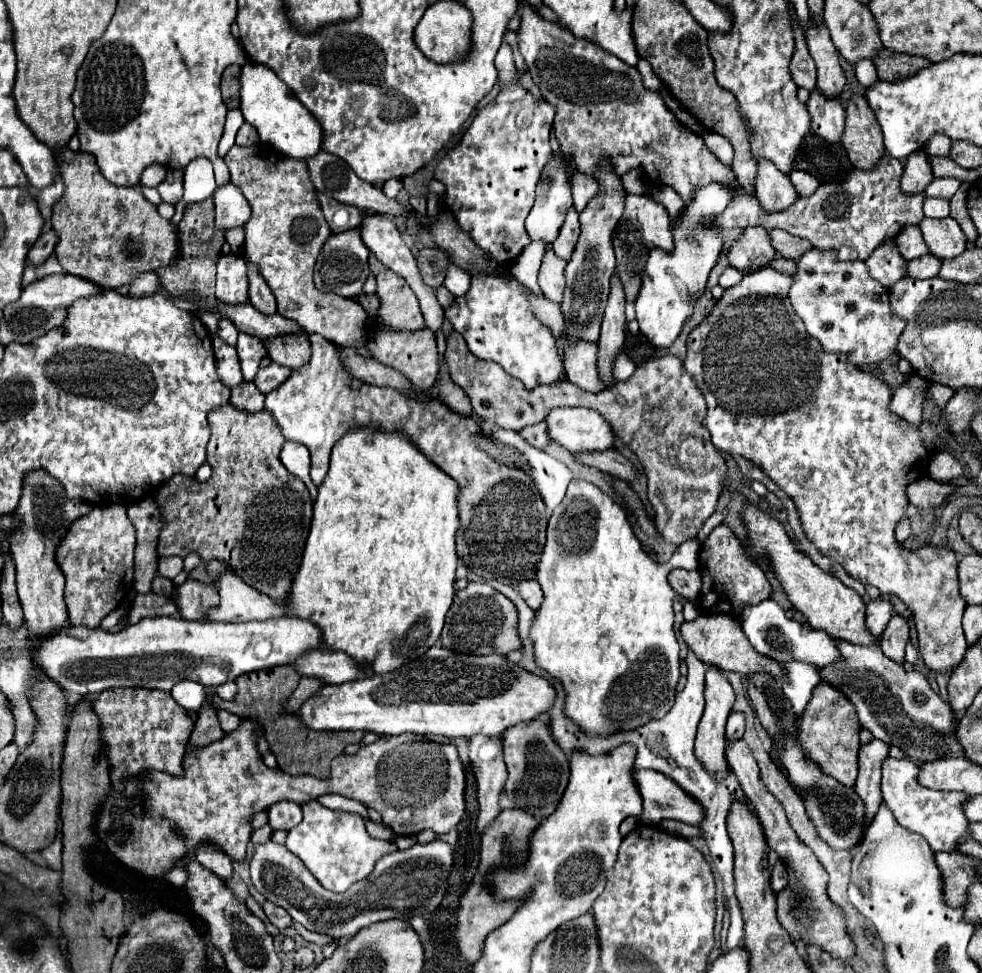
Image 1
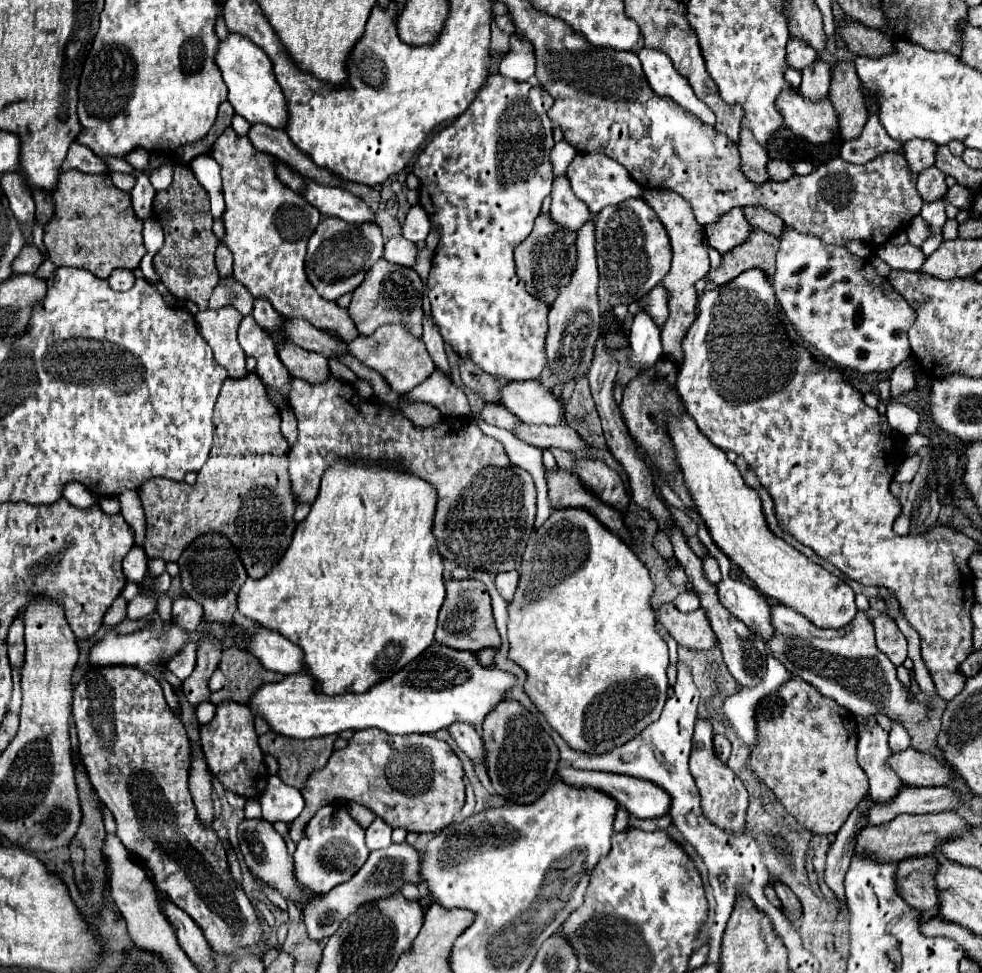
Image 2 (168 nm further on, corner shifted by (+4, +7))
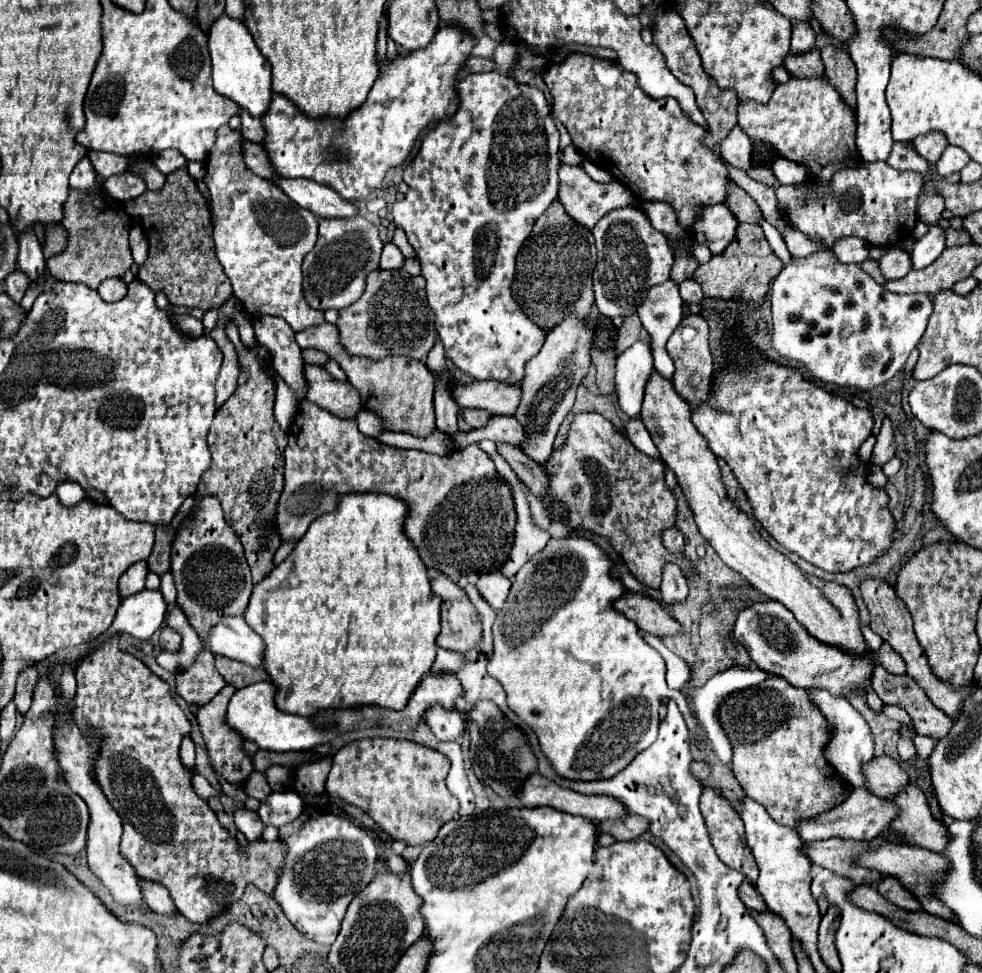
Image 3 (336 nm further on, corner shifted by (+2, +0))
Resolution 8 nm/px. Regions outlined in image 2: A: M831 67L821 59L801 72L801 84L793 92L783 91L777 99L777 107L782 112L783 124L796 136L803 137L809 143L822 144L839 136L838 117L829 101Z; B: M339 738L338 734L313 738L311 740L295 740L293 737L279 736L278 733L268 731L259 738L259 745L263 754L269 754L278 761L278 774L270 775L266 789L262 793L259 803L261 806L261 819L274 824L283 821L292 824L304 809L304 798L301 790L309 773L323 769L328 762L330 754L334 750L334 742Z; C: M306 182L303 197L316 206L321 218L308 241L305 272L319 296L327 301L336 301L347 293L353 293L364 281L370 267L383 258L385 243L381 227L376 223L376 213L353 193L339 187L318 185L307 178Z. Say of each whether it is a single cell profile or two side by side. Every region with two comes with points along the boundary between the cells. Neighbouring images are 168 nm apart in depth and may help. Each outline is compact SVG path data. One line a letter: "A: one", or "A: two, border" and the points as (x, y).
A: two, border (796, 89), (804, 98), (812, 102), (828, 100)
B: two, border (277, 775), (287, 784), (300, 790)
C: two, border (321, 216), (337, 216), (353, 224), (361, 224), (365, 221), (373, 221), (375, 223)

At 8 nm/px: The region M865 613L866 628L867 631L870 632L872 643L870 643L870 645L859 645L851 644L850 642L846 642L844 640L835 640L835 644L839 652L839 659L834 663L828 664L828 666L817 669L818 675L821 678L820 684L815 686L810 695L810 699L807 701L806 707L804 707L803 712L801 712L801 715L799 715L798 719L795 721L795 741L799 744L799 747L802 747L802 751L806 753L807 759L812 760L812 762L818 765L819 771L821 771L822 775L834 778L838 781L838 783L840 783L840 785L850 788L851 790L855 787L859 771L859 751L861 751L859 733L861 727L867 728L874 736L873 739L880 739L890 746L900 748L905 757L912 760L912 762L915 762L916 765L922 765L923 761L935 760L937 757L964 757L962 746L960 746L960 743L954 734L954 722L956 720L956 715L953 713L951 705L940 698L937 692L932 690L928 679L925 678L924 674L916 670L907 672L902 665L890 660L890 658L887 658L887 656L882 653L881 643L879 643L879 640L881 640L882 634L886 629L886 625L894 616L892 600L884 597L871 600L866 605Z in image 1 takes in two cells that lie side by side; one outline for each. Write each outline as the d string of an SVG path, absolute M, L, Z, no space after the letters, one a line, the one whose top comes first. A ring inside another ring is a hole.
M884 597L871 600L866 605L865 613L866 628L867 631L870 632L870 635L872 637L872 643L870 643L870 645L859 645L851 644L850 642L846 642L844 640L835 640L835 644L839 652L839 659L834 663L828 664L828 666L824 666L823 668L817 669L818 675L821 678L821 682L826 682L826 684L830 684L830 687L836 688L836 690L842 693L842 695L846 699L848 699L849 702L852 703L852 705L854 705L854 709L858 715L859 724L861 724L861 727L867 728L869 732L871 732L871 734L874 736L873 739L880 739L889 744L890 746L896 746L900 748L900 750L902 750L902 752L904 753L905 757L907 759L912 760L912 762L915 762L916 765L922 765L923 761L935 760L935 758L937 757L964 757L962 746L960 746L960 743L954 734L954 722L956 720L956 715L955 713L953 713L953 708L951 708L951 705L949 705L942 698L940 698L937 692L932 690L928 679L925 678L924 674L916 670L911 670L910 672L907 672L902 667L902 665L898 664L897 662L894 662L893 660L890 660L890 658L887 658L887 656L882 653L881 643L879 643L879 640L881 640L882 634L886 629L886 625L894 616L892 600Z
M821 682L813 689L806 707L795 721L795 741L806 757L818 765L822 775L834 778L843 787L853 790L859 771L861 743L858 715L854 705L836 688Z

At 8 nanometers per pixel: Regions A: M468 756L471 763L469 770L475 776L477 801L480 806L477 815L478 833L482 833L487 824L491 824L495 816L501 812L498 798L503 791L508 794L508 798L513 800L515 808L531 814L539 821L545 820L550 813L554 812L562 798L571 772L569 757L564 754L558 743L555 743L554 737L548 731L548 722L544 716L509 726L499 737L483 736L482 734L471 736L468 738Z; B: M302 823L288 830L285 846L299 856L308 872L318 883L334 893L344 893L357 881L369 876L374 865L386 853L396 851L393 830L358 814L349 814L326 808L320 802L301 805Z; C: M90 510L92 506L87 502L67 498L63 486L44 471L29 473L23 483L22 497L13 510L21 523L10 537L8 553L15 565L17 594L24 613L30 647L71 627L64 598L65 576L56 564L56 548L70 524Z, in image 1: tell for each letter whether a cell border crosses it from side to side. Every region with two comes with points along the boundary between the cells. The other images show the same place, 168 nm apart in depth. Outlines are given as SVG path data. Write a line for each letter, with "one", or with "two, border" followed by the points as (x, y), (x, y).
A: two, border (499, 737), (502, 747), (502, 759), (506, 766), (503, 790)
B: two, border (365, 819), (364, 827), (369, 835), (392, 841)
C: one

